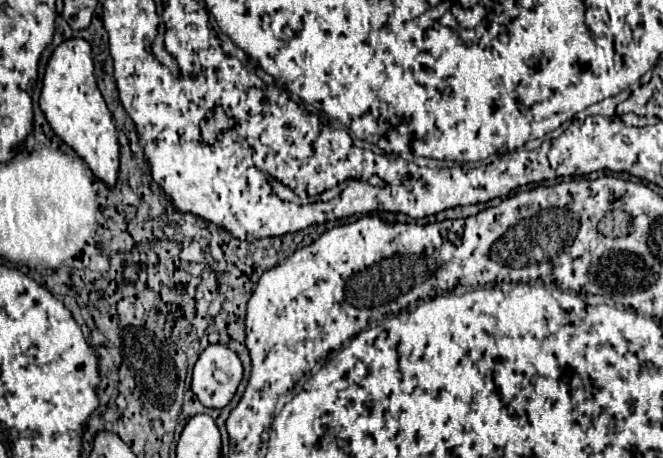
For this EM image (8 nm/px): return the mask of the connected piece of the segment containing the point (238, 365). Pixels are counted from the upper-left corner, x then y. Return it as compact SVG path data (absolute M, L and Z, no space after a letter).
M210 344L194 364L192 392L204 406L222 408L232 400L242 372L242 362L236 352L222 344Z

